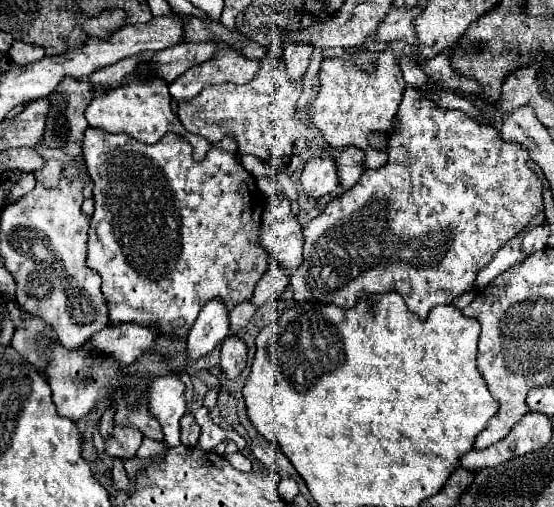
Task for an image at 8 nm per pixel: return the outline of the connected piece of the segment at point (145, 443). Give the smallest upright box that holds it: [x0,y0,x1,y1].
[136,437,167,459]

